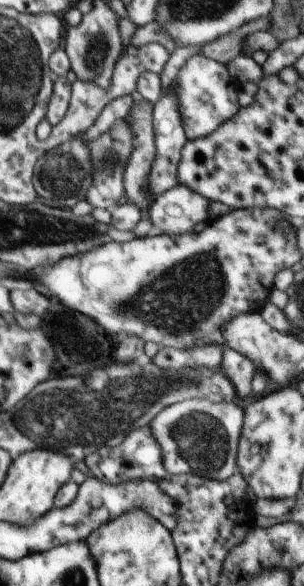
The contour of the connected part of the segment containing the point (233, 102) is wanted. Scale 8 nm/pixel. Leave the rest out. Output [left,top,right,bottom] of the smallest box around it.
[170,53,239,140]

